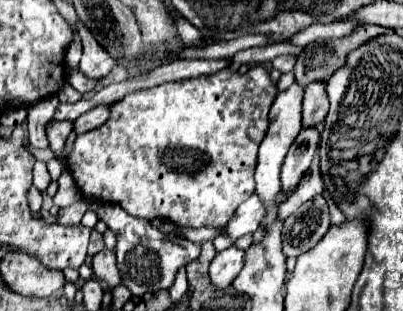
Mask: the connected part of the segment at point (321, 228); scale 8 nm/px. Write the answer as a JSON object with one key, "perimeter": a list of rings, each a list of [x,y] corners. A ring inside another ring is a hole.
{"perimeter":[[[319,194],[297,208],[283,226],[283,252],[285,256],[301,256],[317,246],[329,230],[329,206]]]}

